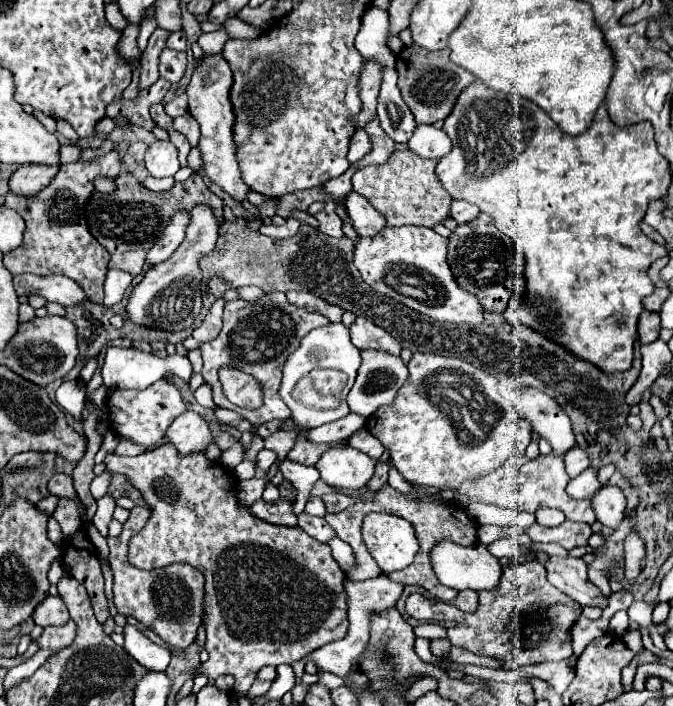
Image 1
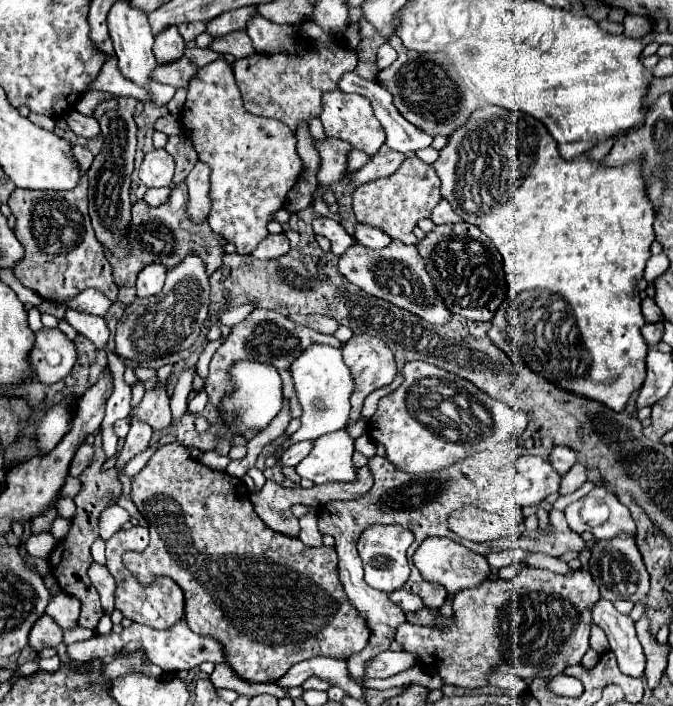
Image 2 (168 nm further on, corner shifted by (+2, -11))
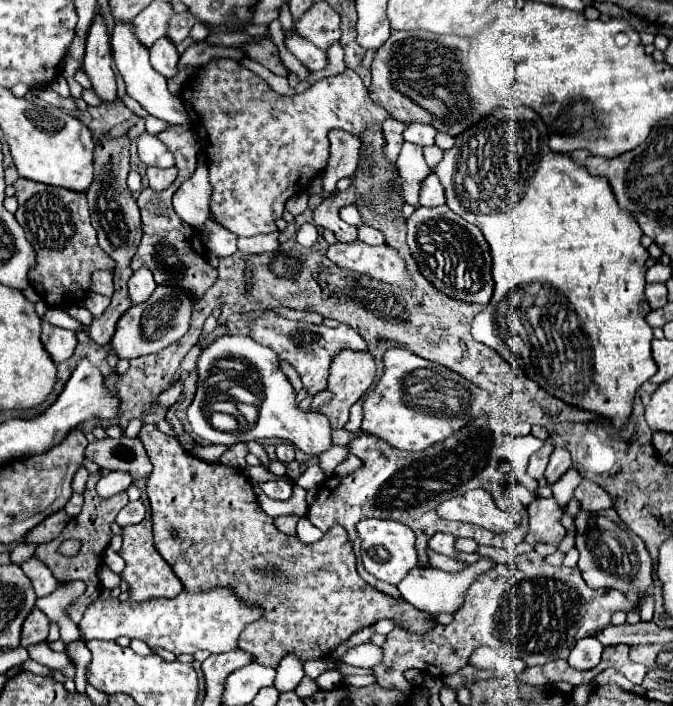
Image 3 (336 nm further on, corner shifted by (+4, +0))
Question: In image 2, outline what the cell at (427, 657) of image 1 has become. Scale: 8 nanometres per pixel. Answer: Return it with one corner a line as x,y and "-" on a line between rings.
382,651
380,655
376,655
374,659
370,659
364,667
364,675
366,677
378,677
378,679
386,679
392,677
400,671
410,669
416,663
414,657
410,657
410,653
402,653
402,651

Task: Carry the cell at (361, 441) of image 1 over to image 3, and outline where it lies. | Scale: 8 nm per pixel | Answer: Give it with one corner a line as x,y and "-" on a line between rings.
332,446
330,450
326,450
320,456
320,468
322,468
322,472
328,476
328,472
332,472
336,468
336,464
340,464
348,454
350,454
350,450
346,446

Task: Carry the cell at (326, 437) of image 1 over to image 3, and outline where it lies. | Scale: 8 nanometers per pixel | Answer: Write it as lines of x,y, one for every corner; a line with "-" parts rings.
278,444
276,446
276,456
278,456
278,460
280,462
284,462
284,464
288,464
288,462
292,462
294,460
294,448
292,448
292,444

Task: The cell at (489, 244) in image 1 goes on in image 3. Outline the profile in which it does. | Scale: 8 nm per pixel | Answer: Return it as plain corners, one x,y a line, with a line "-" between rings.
446,204
436,208
418,208
408,218
408,246
416,260
420,274
432,282
432,286
454,300
466,300
474,304
488,304
494,292
492,280
492,256
484,234
462,216
452,212

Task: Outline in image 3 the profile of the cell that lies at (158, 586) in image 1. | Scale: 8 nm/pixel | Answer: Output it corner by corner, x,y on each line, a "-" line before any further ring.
142,520
140,524
122,526
122,550
120,556
126,562
126,568
122,570
120,578
128,582
130,600
156,600
156,598
176,598
184,586
178,580
178,576
172,572
168,562
158,556
154,544
152,544
152,524
150,520

